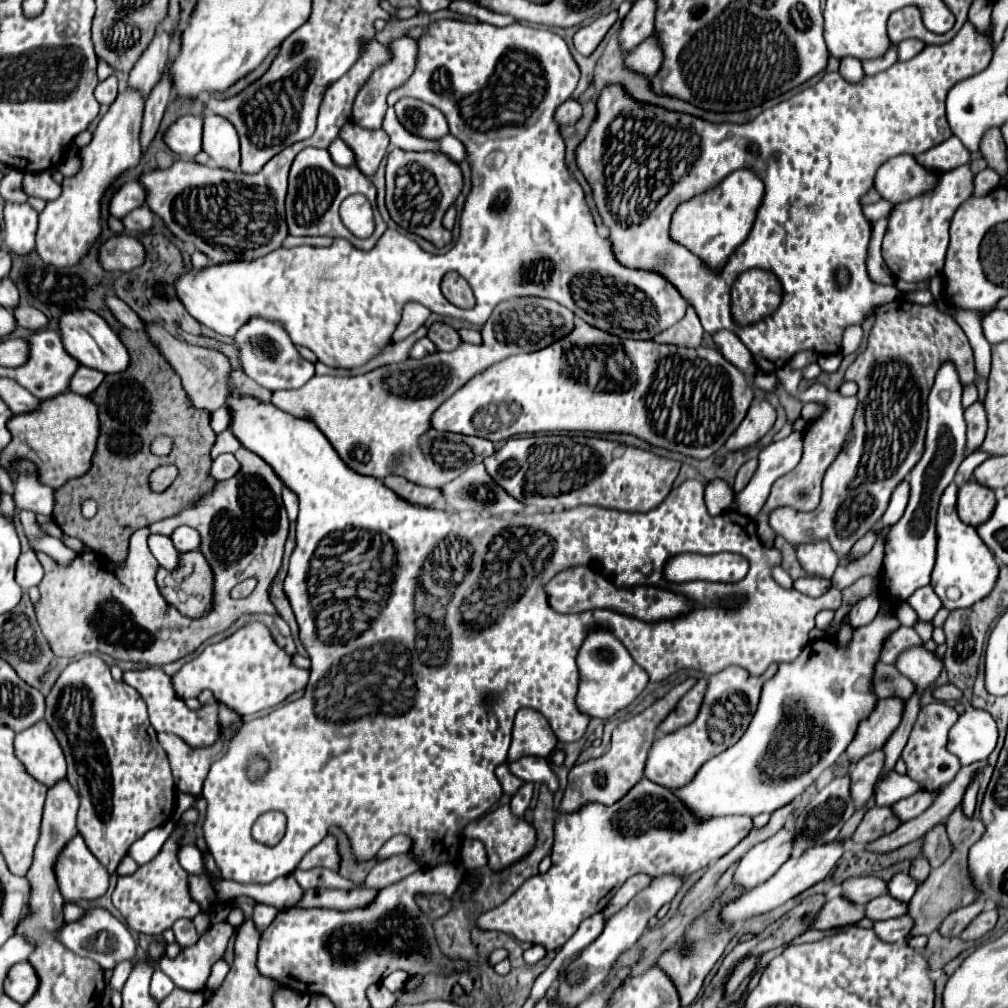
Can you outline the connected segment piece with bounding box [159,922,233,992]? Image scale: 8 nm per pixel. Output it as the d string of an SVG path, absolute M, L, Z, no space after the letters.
M219 922L211 926L197 944L183 948L177 958L163 956L159 968L175 982L177 988L187 992L199 992L205 988L211 966L223 956L231 936L233 926L229 926L227 922Z

